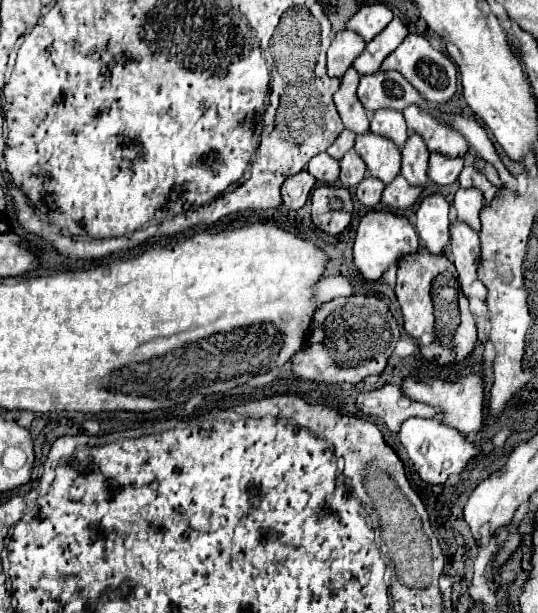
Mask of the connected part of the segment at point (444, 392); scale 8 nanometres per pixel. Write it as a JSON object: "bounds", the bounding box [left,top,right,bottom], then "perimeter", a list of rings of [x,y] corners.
{"bounds":[400,375,484,435],"perimeter":[[[470,375],[470,377],[462,377],[456,383],[444,383],[438,379],[430,379],[430,385],[424,381],[418,381],[414,377],[406,377],[400,385],[402,393],[414,401],[432,405],[432,407],[440,407],[440,421],[442,425],[454,427],[460,433],[468,435],[468,433],[476,433],[482,429],[482,417],[484,417],[484,387],[482,387],[482,377],[478,375]]]}

